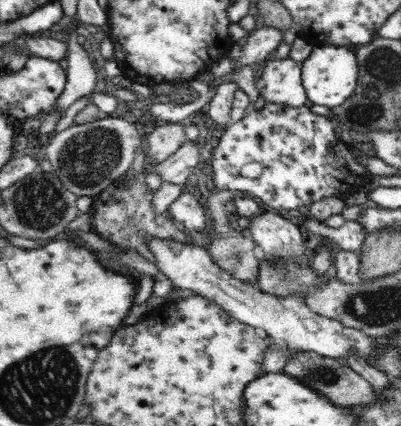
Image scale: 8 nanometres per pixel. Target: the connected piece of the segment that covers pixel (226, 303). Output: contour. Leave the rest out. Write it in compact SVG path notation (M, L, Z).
M148 236L145 239L145 246L152 254L153 261L156 267L159 268L161 276L167 276L172 279L174 287L192 289L198 292L199 295L203 295L214 301L225 312L234 316L238 321L251 325L261 333L268 334L267 341L269 341L270 349L266 351L265 359L262 363L262 374L264 375L280 372L282 367L284 367L284 363L286 363L286 359L288 359L294 351L314 351L324 357L336 359L338 357L348 357L348 352L354 349L366 361L374 355L372 349L374 349L374 344L379 341L375 341L374 337L368 336L361 331L346 327L338 320L321 316L314 312L314 310L310 308L310 304L306 302L306 296L304 296L302 292L292 292L287 296L276 296L276 294L260 290L259 287L246 285L221 271L212 261L212 258L208 255L205 248L190 242L178 242L168 238Z

